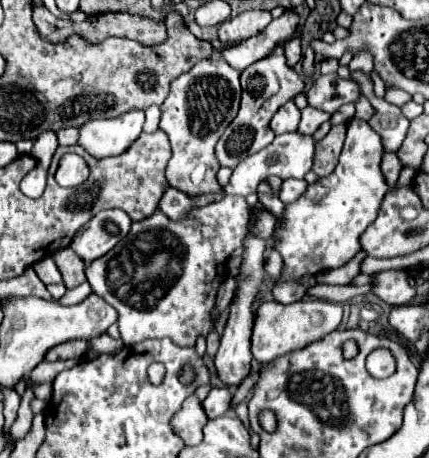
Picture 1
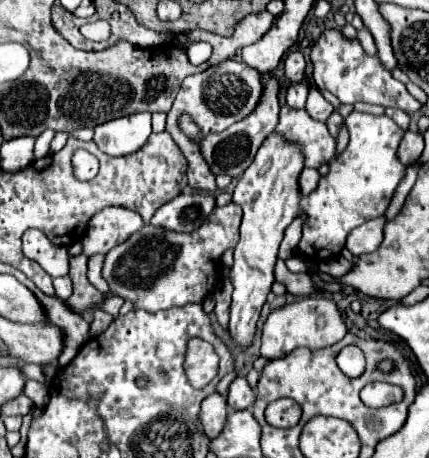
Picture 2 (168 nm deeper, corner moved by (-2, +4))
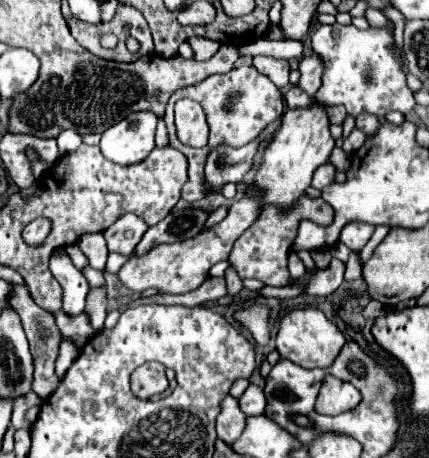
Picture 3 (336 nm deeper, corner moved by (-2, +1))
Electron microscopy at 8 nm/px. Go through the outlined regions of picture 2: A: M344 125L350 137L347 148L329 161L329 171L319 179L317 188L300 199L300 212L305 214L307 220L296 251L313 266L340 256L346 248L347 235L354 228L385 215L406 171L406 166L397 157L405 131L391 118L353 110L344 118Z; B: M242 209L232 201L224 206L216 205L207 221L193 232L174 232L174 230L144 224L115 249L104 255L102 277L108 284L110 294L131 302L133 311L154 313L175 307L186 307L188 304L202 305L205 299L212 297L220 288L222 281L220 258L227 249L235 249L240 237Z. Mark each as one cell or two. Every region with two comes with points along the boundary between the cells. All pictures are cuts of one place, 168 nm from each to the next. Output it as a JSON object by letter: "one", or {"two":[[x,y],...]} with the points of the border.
{"A":"one","B":"one"}

